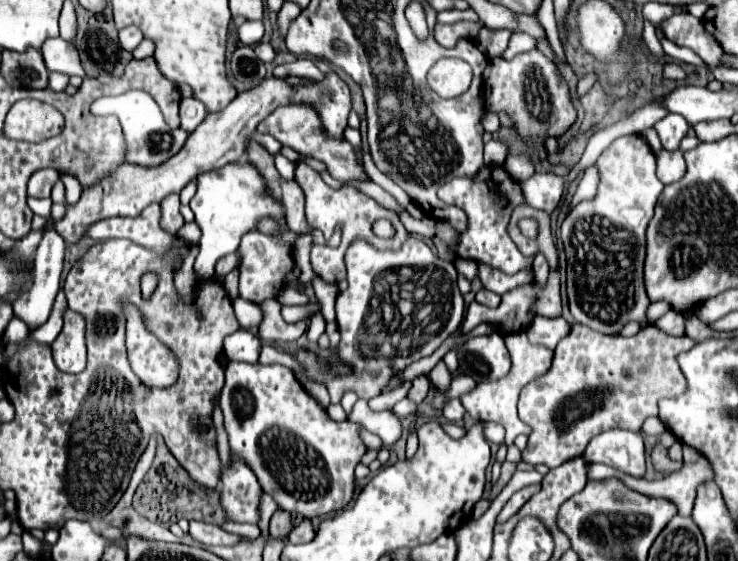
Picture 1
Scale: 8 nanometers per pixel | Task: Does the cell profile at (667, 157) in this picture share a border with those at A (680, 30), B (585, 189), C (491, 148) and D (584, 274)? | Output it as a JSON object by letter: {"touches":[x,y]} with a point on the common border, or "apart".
{"A":"apart","B":"apart","C":"apart","D":{"touches":[655,170]}}

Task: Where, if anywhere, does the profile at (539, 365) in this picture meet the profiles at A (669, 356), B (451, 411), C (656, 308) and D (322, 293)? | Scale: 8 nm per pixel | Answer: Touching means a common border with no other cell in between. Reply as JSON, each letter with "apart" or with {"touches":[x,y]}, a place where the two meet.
{"A":{"touches":[523,388]},"B":{"touches":[462,404]},"C":"apart","D":"apart"}

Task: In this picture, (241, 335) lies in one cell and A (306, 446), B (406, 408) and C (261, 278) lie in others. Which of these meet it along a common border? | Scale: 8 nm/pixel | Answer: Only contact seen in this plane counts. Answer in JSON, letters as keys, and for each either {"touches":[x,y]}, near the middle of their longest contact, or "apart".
{"A":{"touches":[244,361]},"B":"apart","C":"apart"}

